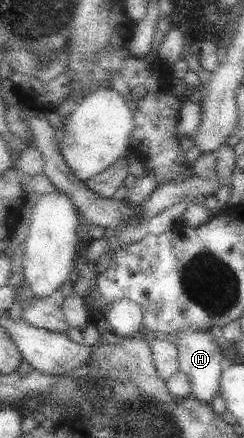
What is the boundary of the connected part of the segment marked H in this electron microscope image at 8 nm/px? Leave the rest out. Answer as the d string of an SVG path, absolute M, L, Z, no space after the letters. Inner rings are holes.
M209 330L184 331L178 334L175 343L180 351L178 357L179 371L184 373L191 384L191 395L211 405L220 391L220 379L222 374L221 361L224 357L219 340Z

